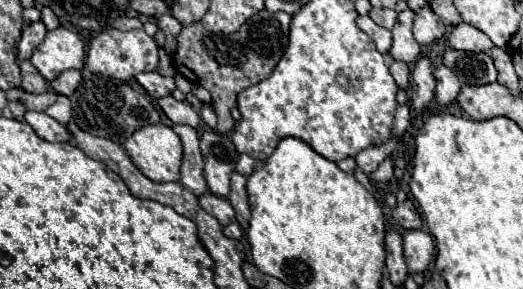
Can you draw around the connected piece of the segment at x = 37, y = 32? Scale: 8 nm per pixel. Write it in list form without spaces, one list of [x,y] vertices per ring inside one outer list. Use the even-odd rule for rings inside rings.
[[[42,21],[26,25],[22,31],[22,39],[18,43],[18,61],[30,59],[32,51],[44,41],[44,37],[46,37],[46,27]]]

